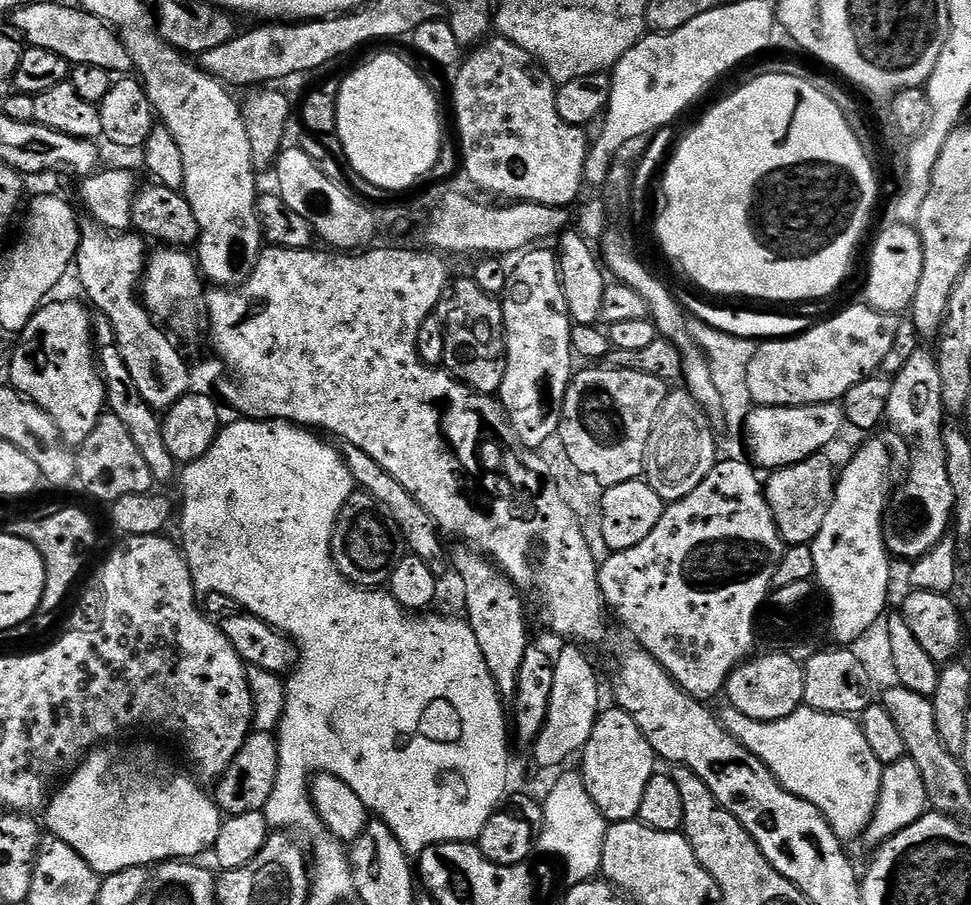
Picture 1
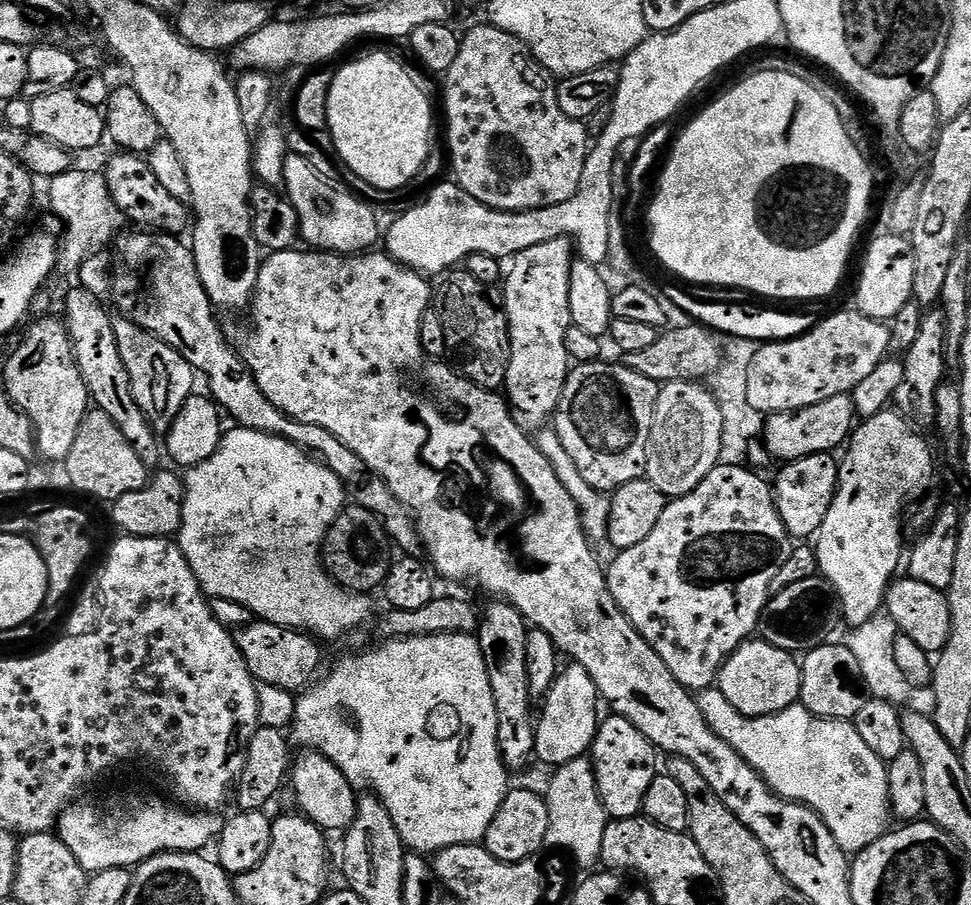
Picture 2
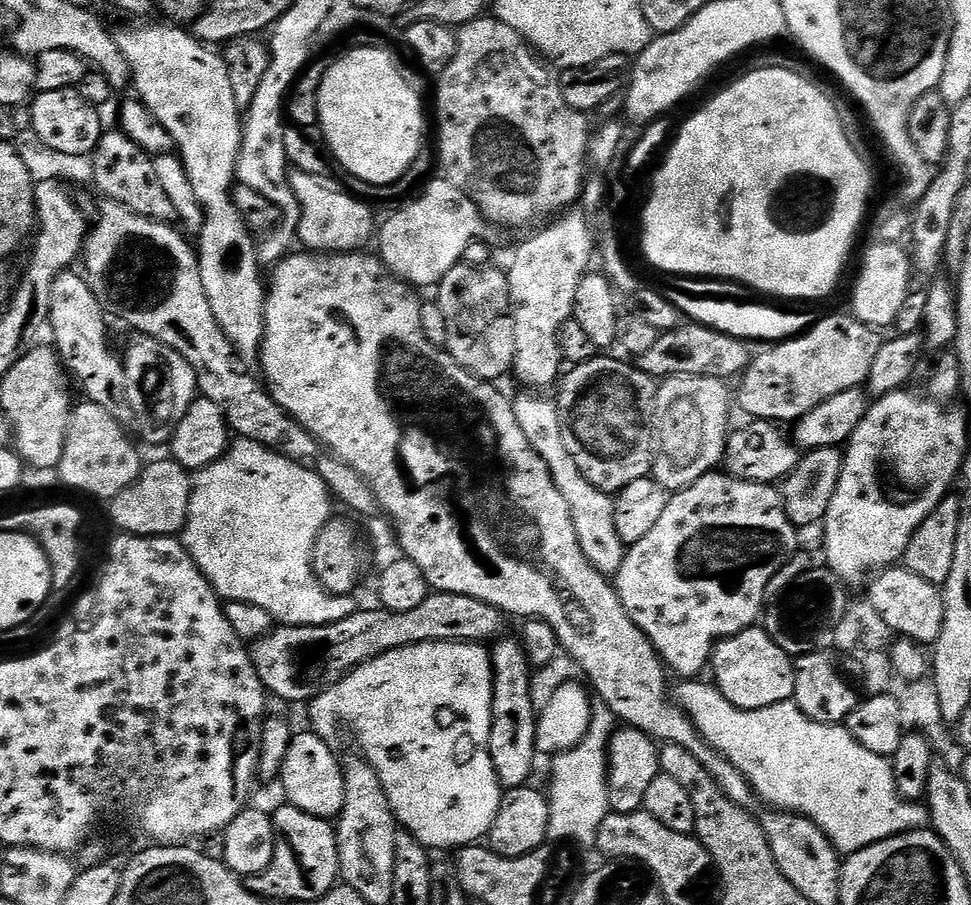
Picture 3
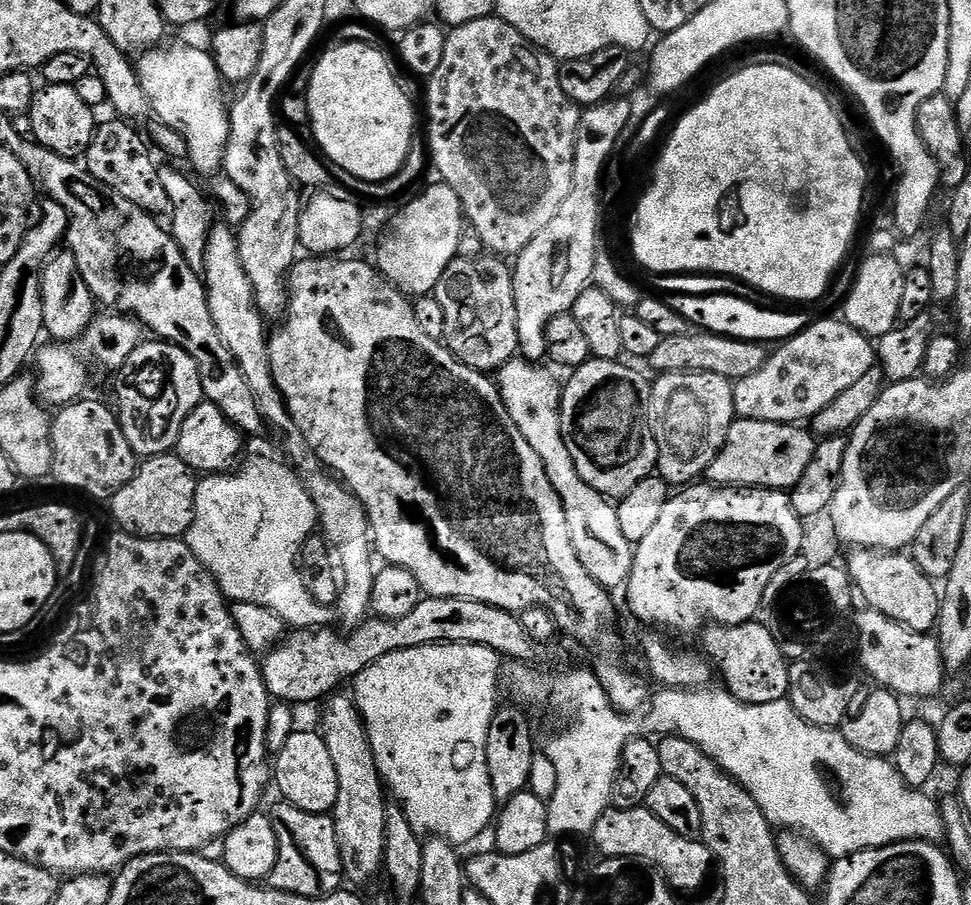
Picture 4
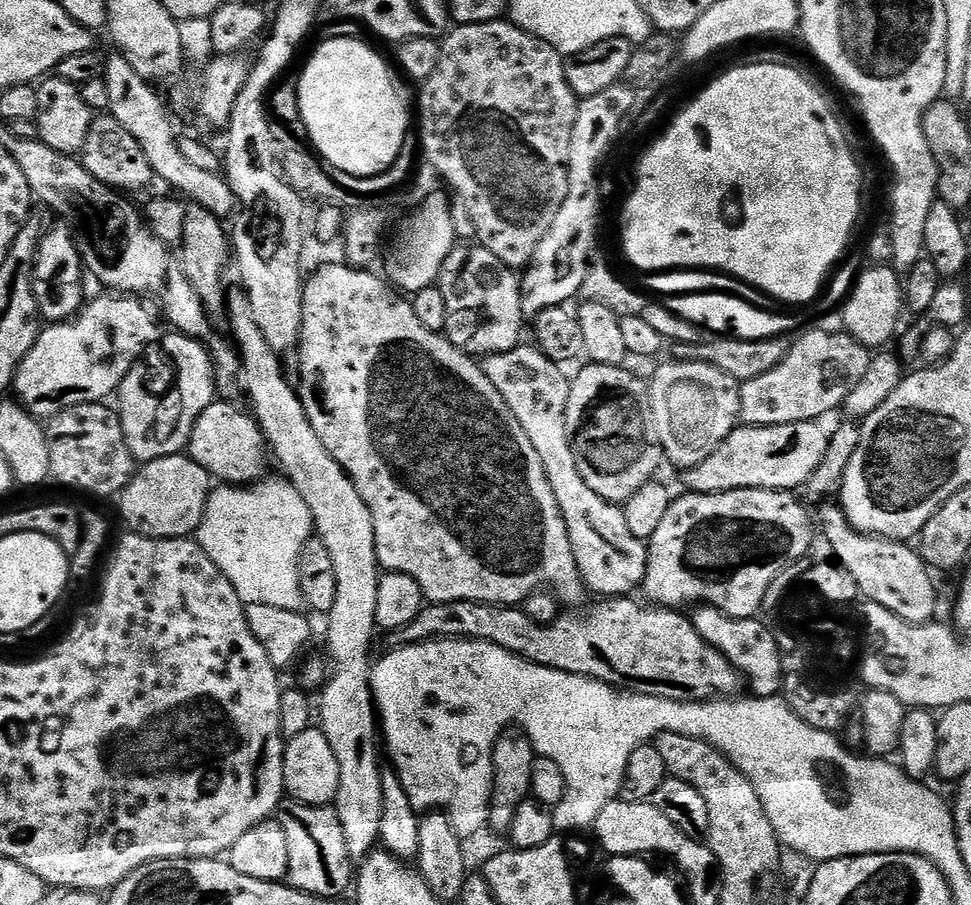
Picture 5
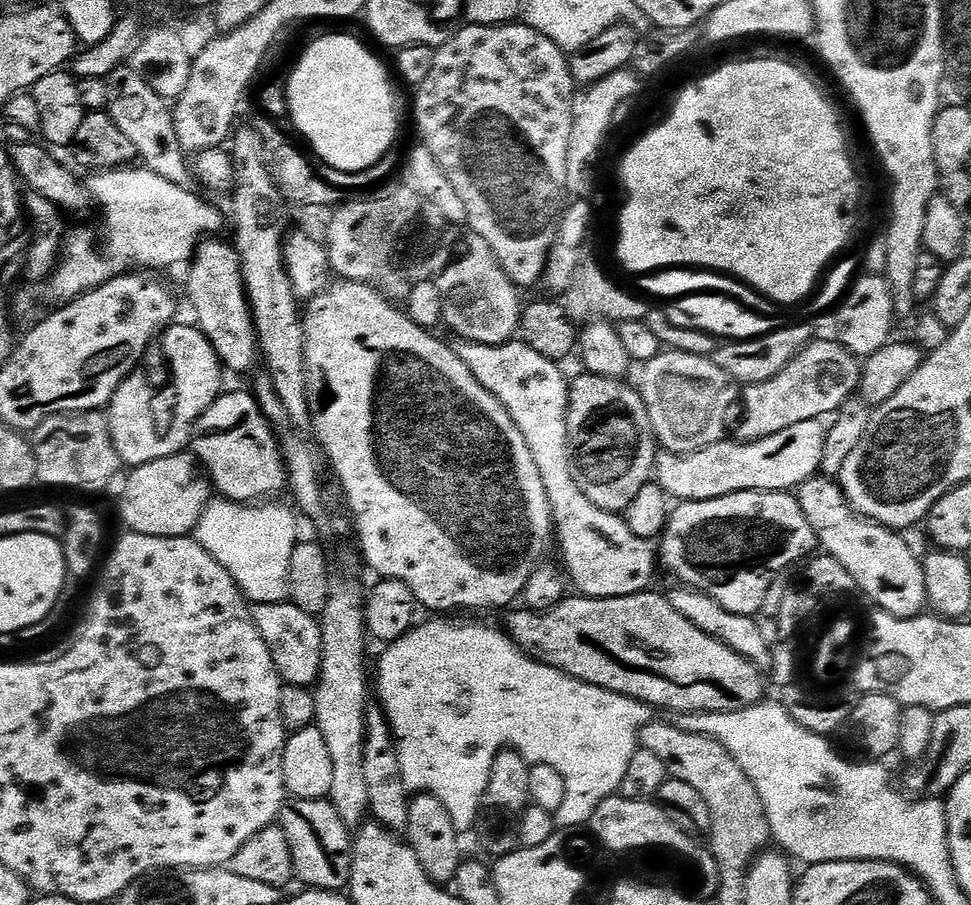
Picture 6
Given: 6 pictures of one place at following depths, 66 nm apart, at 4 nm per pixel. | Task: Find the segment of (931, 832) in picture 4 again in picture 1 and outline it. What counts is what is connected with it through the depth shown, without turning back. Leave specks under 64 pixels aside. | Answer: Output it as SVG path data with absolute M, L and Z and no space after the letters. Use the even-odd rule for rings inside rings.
M801 706L786 718L778 718L774 722L758 722L754 718L746 718L746 714L737 708L725 707L725 712L719 713L724 729L750 754L754 754L778 778L782 787L794 795L798 795L813 803L828 820L829 826L843 842L859 841L868 831L868 823L880 801L880 783L884 773L884 765L874 758L874 750L866 742L866 734L862 734L859 719L850 716L835 716L825 712L815 712L813 708Z

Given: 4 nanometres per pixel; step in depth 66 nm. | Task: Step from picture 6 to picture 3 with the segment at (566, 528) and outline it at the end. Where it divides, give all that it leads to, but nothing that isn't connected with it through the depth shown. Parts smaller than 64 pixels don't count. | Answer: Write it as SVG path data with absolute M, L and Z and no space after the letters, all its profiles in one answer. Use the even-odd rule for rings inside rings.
M521 391L520 397L515 397L512 409L518 418L518 426L522 426L522 434L526 434L526 442L546 462L550 474L554 478L554 486L566 498L566 506L570 506L570 514L574 518L574 530L578 534L578 546L582 546L582 554L605 574L615 574L622 566L626 546L622 538L618 538L618 530L614 530L614 500L611 495L598 486L594 486L578 470L578 462L570 458L570 450L566 446L566 438L562 438L562 422L560 410L555 399L547 400L547 395L533 394L531 391Z

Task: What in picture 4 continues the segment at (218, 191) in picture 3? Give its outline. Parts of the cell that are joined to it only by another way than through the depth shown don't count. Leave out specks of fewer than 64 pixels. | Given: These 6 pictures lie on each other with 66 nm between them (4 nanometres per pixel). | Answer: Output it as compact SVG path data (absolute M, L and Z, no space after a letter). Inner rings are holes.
M172 44L169 48L165 46L149 48L138 60L138 73L142 90L151 104L151 111L159 123L177 131L188 143L188 157L193 166L202 175L212 178L224 167L224 151L228 146L230 138L230 111L229 101L224 101L223 88L225 81L220 79L220 71L216 65L216 59L212 57L211 51L195 48L192 44ZM217 223L208 235L202 279L208 294L210 318L214 318L214 326L218 326L218 334L222 337L222 342L226 342L226 350L234 354L234 362L238 362L246 382L250 382L250 390L258 402L260 413L264 415L265 421L271 427L273 424L280 432L288 432L288 437L284 440L285 446L288 447L287 459L291 467L300 475L302 483L308 487L310 498L316 503L319 531L334 549L334 556L342 573L338 601L340 620L348 624L349 629L357 628L363 620L369 619L374 578L378 571L377 565L372 565L374 541L370 535L368 515L362 502L352 493L352 489L341 483L331 471L325 469L319 455L306 442L306 438L296 428L291 414L288 413L288 405L285 404L272 377L268 353L270 332L269 329L264 329L265 317L260 315L250 278L242 268L236 237L237 233L233 229L231 232L226 225L220 223Z

